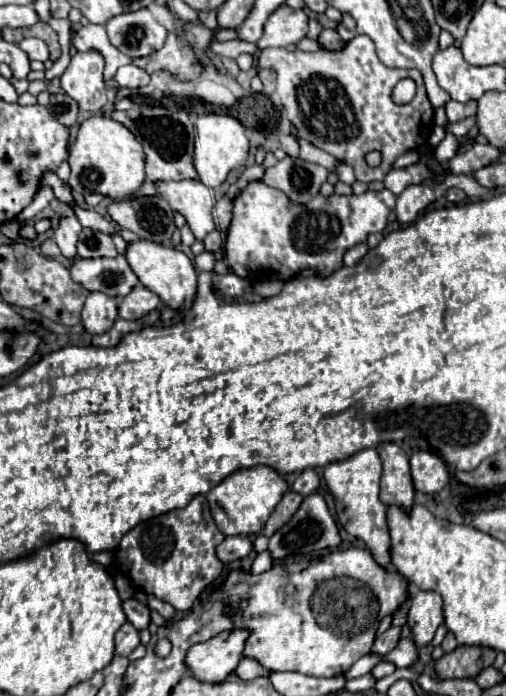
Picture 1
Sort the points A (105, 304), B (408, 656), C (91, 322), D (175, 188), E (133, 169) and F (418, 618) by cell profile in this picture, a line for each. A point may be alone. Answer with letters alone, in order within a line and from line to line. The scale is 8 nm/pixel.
A C
B
D
E
F

